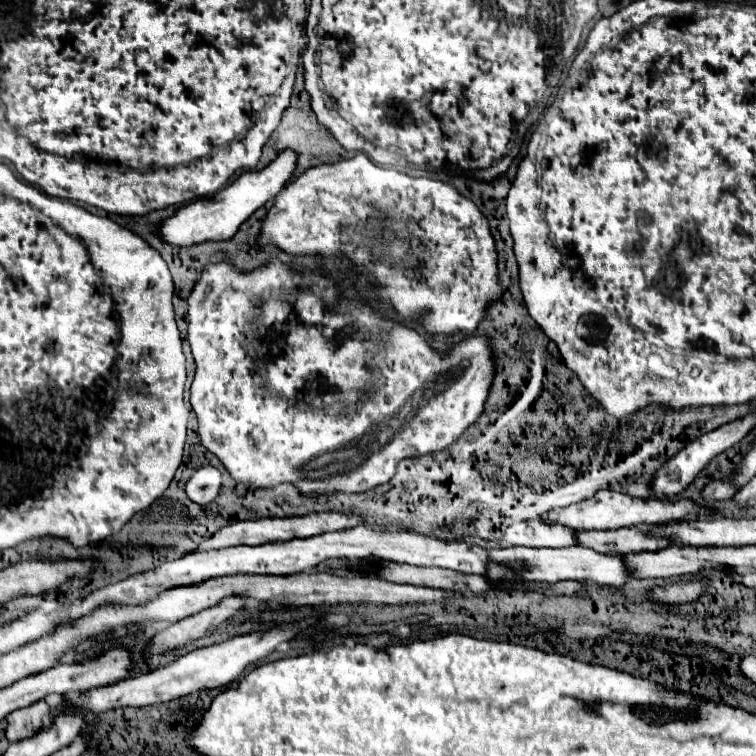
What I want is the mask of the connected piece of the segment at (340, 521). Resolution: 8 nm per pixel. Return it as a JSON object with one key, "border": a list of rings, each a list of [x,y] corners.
{"border":[[[323,512],[323,514],[313,514],[313,516],[301,516],[301,518],[261,518],[261,520],[247,520],[247,522],[235,522],[231,526],[221,528],[217,534],[211,538],[203,540],[199,550],[211,550],[211,548],[229,548],[229,546],[257,546],[265,542],[275,542],[275,540],[291,540],[291,538],[309,538],[317,536],[323,532],[333,532],[341,528],[353,528],[357,524],[363,524],[357,516],[347,516],[347,514],[337,514],[337,512]]]}

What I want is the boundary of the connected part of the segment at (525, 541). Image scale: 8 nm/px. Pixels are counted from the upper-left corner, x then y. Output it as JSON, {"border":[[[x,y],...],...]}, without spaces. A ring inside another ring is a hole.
{"border":[[[541,518],[525,520],[511,524],[501,538],[501,546],[531,546],[531,548],[561,548],[561,546],[573,546],[577,544],[577,532],[573,528],[561,526],[561,524],[547,524]]]}

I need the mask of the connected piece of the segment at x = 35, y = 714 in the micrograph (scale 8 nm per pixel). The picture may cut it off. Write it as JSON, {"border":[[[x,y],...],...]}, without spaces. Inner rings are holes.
{"border":[[[37,700],[35,704],[21,708],[21,712],[11,712],[11,716],[7,716],[7,728],[5,728],[7,740],[17,742],[35,734],[39,730],[39,724],[33,722],[43,722],[47,714],[49,714],[47,700]]]}

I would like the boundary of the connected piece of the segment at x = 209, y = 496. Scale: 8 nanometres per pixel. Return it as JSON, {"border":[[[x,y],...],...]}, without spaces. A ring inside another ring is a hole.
{"border":[[[213,466],[199,468],[187,482],[185,482],[185,494],[191,498],[191,502],[199,506],[207,506],[221,488],[221,474]]]}

